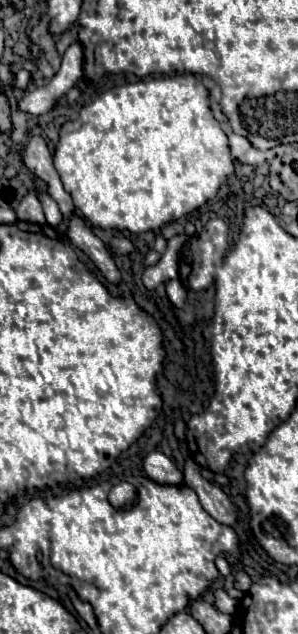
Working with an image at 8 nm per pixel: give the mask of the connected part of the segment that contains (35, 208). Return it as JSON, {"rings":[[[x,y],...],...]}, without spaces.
{"rings":[[[27,194],[23,202],[17,208],[17,218],[23,222],[33,222],[33,224],[43,224],[43,208],[41,202],[37,200],[35,194]]]}

